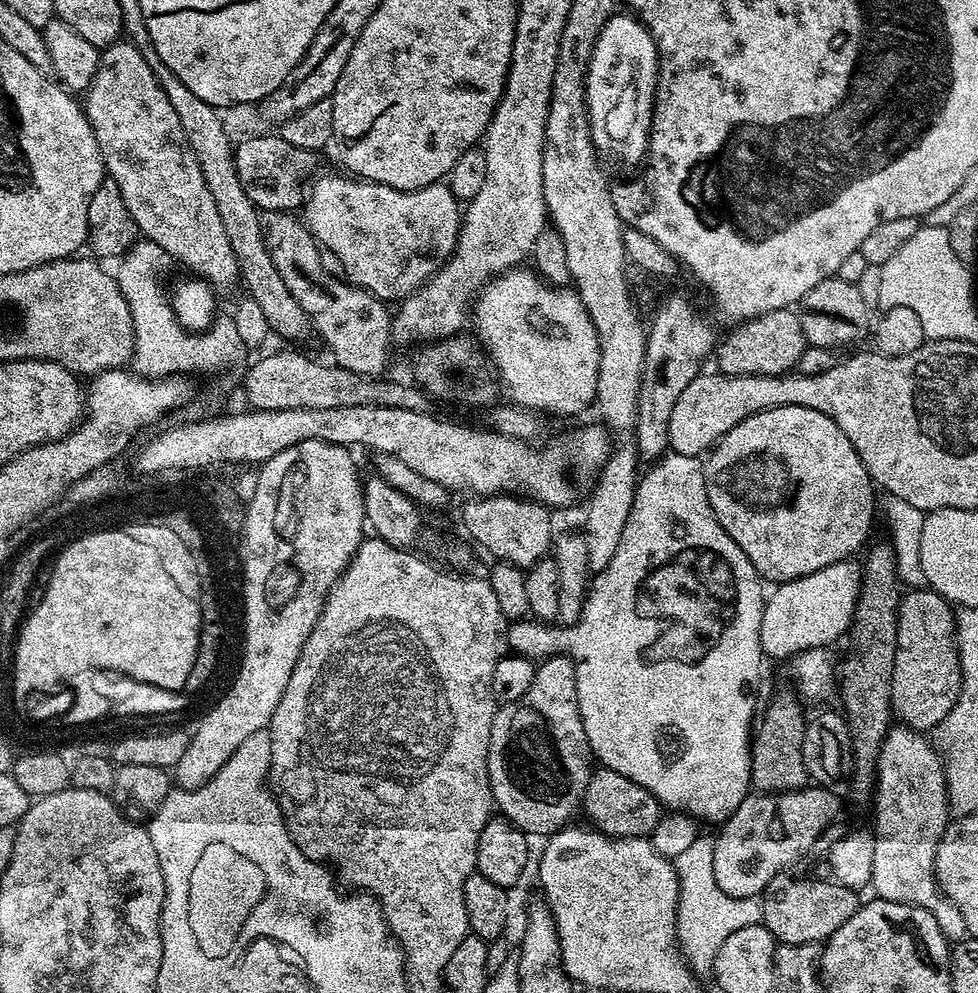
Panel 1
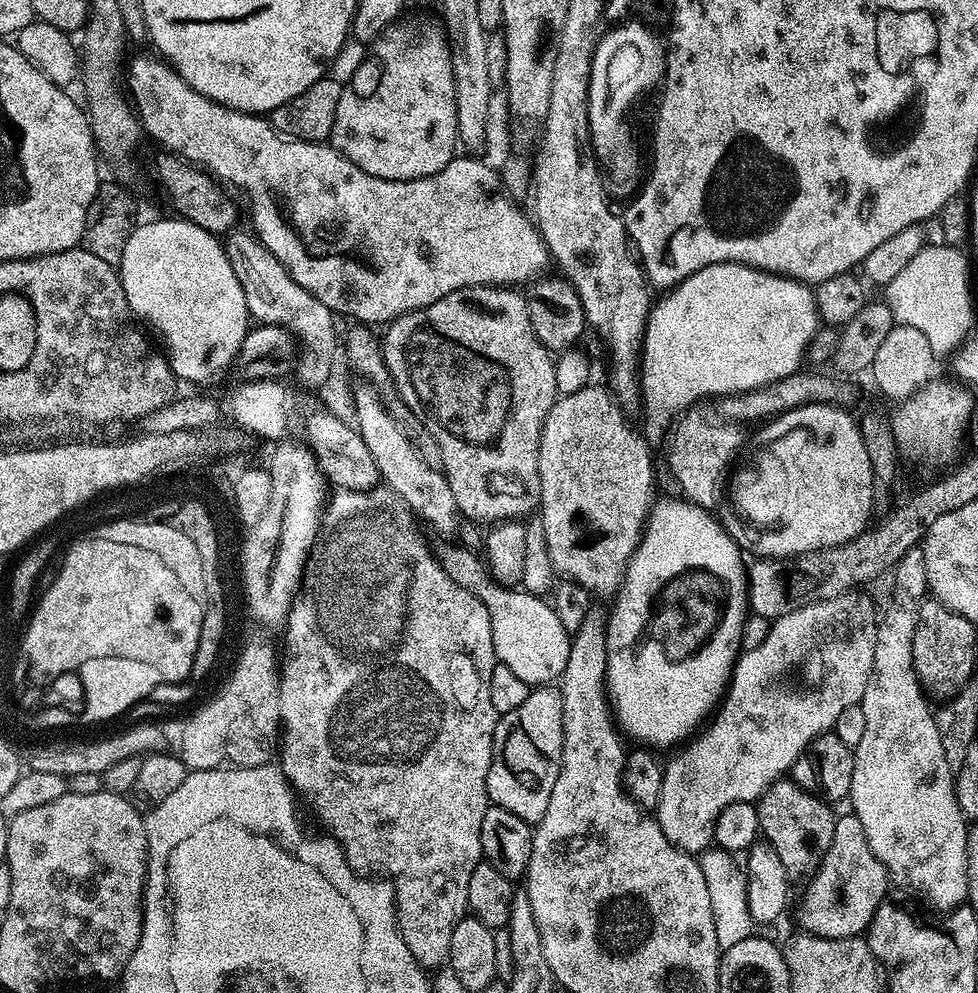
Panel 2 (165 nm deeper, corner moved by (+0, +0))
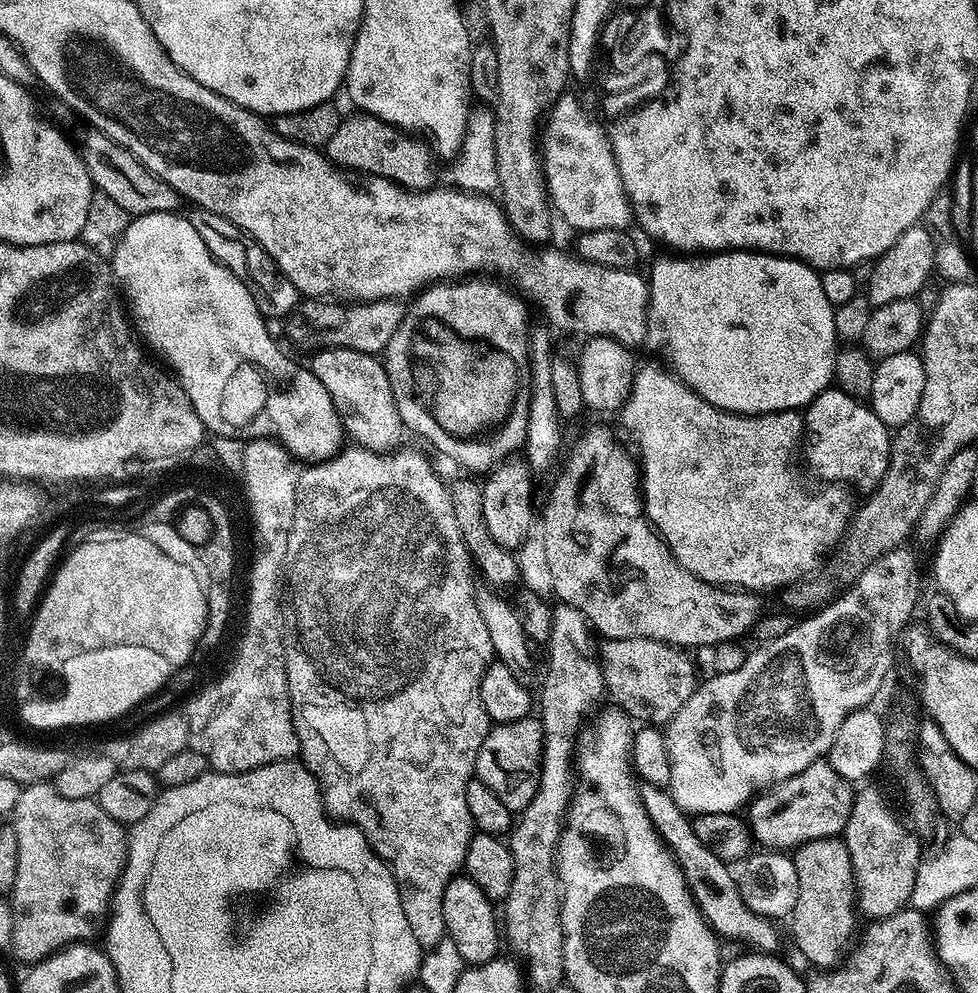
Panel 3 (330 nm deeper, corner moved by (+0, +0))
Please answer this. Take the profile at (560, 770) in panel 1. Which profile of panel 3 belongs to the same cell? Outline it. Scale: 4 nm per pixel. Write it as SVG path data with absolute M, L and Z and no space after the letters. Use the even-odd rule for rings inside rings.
M529 714L518 722L492 724L478 750L475 779L482 781L513 814L524 811L540 785L540 759L544 753L544 731L539 719Z

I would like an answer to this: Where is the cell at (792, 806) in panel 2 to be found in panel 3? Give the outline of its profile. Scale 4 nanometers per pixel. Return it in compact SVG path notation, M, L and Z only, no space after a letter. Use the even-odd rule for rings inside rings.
M826 836L805 841L791 853L791 857L794 870L798 870L798 902L794 902L790 917L792 936L796 939L797 950L810 963L818 964L816 966L824 970L841 959L848 939L850 942L857 931L856 888L850 854L840 836Z

